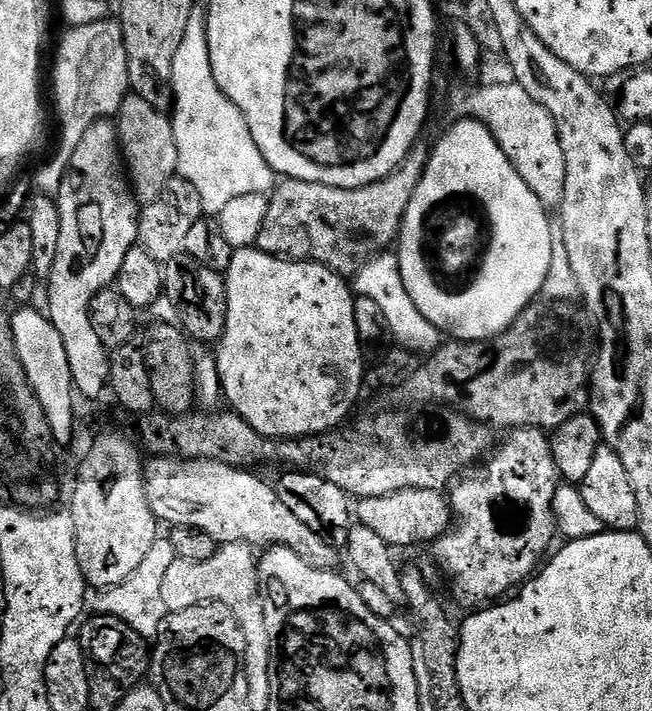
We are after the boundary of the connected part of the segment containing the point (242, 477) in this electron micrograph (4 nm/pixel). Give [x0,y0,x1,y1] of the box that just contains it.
[144,456,342,570]

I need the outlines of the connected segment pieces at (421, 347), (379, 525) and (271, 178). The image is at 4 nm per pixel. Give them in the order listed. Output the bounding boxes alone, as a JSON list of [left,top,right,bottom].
[[354,250,442,354],[354,490,454,550],[170,26,278,214]]

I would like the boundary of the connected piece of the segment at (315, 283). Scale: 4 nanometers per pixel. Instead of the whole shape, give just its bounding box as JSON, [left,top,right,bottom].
[214,246,366,438]

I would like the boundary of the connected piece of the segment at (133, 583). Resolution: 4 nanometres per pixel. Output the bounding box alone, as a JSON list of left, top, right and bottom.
[95,538,177,641]

